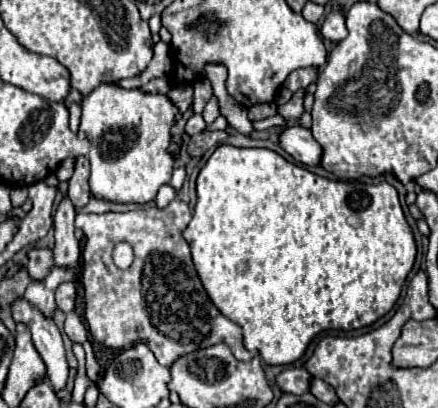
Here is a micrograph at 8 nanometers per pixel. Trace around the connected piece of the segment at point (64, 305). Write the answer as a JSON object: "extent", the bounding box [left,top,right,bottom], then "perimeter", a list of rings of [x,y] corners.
{"extent":[56,282,76,312],"perimeter":[[[62,282],[56,288],[56,304],[62,312],[70,312],[74,308],[74,300],[76,300],[76,290],[72,282]]]}

